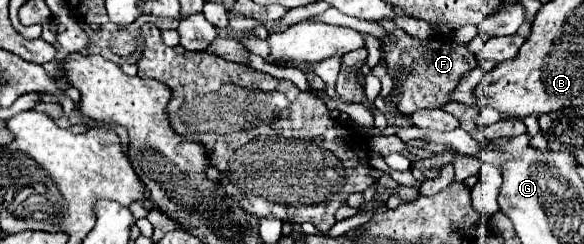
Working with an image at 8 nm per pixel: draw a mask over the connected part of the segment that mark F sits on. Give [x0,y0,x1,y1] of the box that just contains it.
[377,19,477,115]

